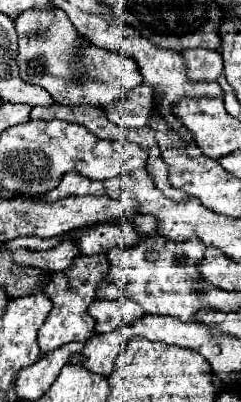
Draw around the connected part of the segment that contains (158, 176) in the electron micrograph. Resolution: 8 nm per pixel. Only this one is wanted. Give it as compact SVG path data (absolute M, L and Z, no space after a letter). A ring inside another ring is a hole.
M153 147L149 151L149 161L147 161L147 171L149 171L149 177L155 181L157 189L163 191L169 199L175 199L175 201L187 201L187 193L179 191L179 189L173 189L171 183L169 183L169 177L167 177L167 165L163 163L161 159L161 151L159 147Z

